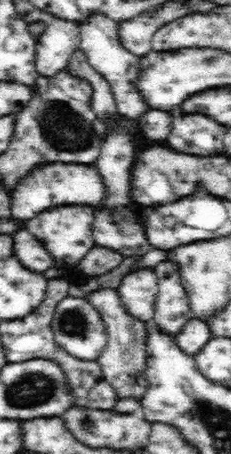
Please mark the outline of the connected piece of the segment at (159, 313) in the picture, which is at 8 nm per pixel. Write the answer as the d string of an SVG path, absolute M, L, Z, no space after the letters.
M161 262L153 270L157 274L159 289L151 321L167 335L176 336L185 323L196 316L191 311L178 266Z

